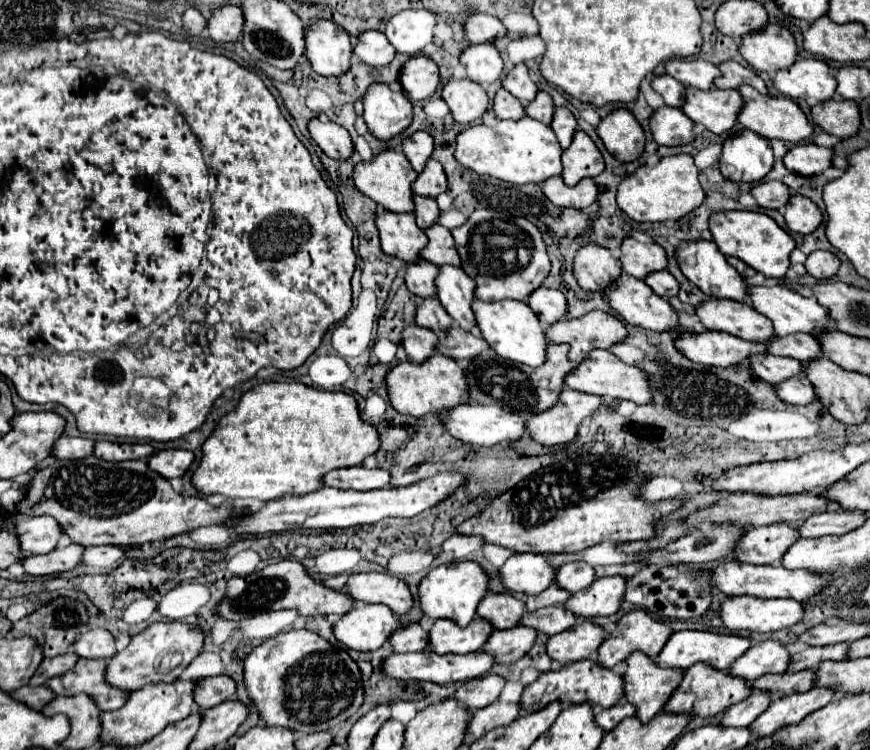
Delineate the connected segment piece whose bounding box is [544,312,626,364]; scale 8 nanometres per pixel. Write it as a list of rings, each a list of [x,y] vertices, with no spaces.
[[[588,312],[576,320],[560,320],[544,332],[554,344],[570,344],[568,358],[572,364],[580,364],[590,350],[610,348],[624,340],[626,326],[608,312]]]

